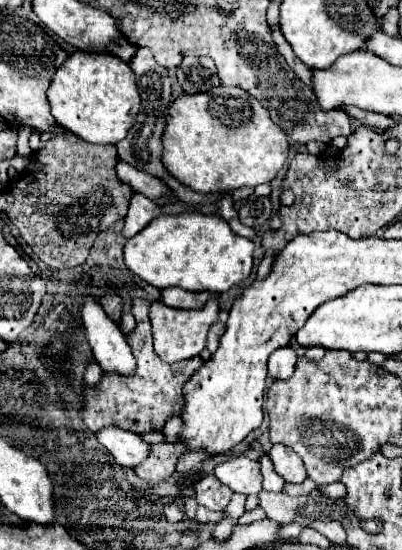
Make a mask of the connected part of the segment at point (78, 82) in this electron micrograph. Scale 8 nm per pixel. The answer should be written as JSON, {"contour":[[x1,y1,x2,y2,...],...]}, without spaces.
{"contour":[[71,53,57,69,47,99,57,123,93,145,115,145,125,139,139,111,135,73,123,59,107,53]]}

